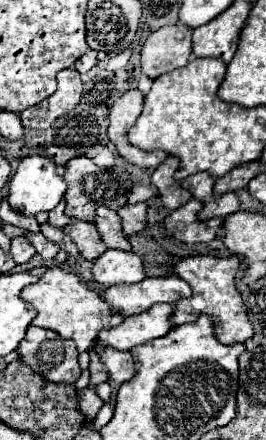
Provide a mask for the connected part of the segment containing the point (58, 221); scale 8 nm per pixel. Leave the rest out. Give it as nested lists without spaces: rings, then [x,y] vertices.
[[[61,201],[55,209],[51,209],[49,211],[49,223],[53,225],[53,227],[59,227],[59,229],[63,229],[65,225],[69,225],[71,223],[71,219],[63,213],[63,209],[65,209],[65,203]]]

